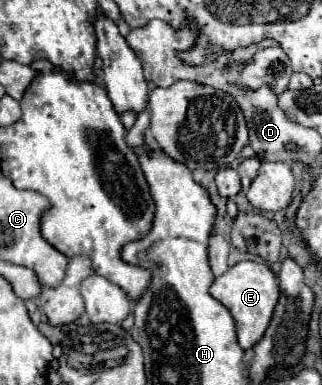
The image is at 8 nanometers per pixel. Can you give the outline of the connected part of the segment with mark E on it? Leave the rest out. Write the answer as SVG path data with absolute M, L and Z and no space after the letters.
M255 260L237 262L225 274L215 278L209 292L213 298L217 298L221 304L225 304L229 308L229 312L233 314L235 324L237 324L239 346L243 350L247 350L253 344L257 344L261 340L261 336L265 334L265 330L271 322L271 316L273 316L275 304L279 300L279 284L277 284L277 278L271 272L271 268L267 264L261 264Z

